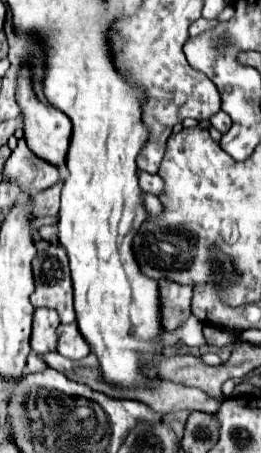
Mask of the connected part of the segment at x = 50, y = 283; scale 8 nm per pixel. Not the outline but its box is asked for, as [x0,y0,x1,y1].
[30,245,76,323]

